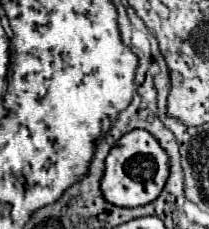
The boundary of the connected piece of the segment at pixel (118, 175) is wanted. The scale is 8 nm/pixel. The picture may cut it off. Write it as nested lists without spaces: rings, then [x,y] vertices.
[[[138,128],[138,130],[124,134],[118,140],[118,144],[110,150],[106,158],[106,170],[104,170],[100,188],[102,188],[104,198],[110,204],[136,208],[136,206],[154,202],[160,196],[168,176],[170,176],[170,156],[150,132]]]

